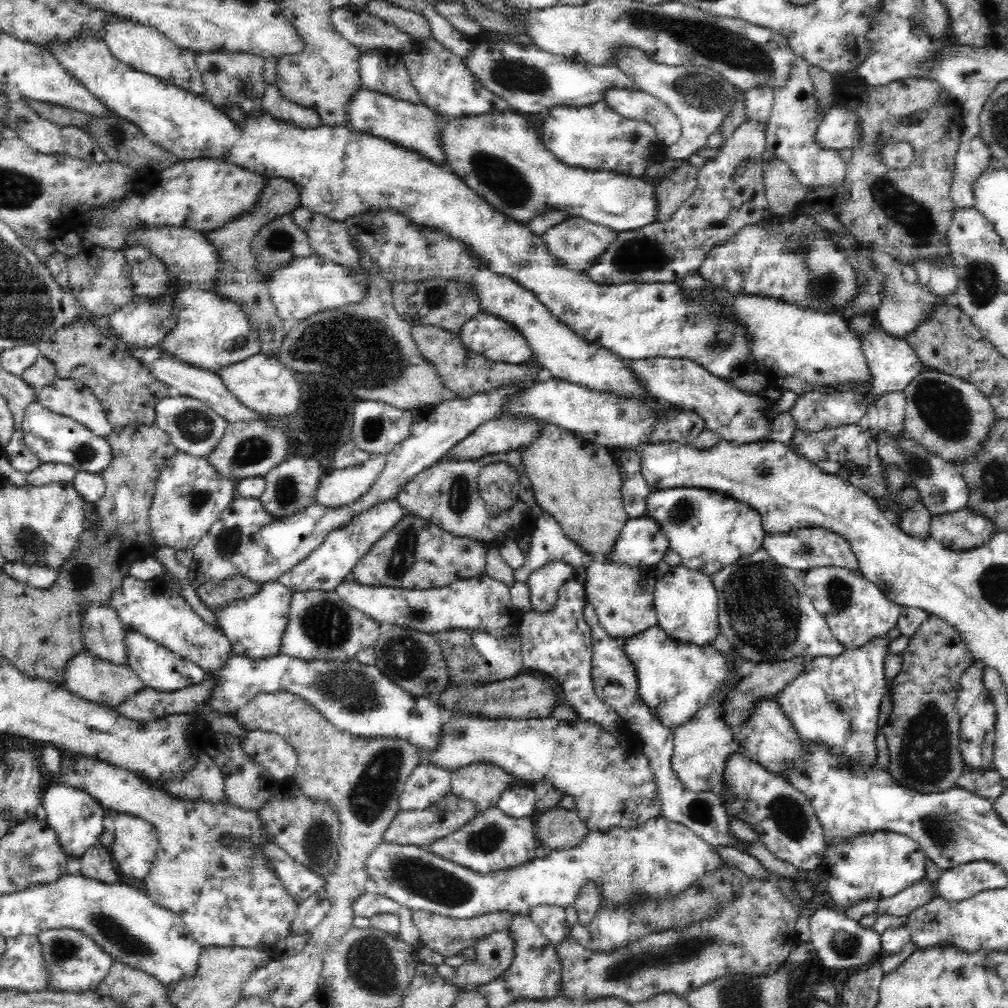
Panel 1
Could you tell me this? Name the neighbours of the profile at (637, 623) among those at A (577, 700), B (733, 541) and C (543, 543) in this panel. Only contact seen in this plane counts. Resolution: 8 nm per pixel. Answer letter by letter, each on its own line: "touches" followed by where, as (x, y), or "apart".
A: touches (585, 592)
B: apart
C: touches (586, 569)

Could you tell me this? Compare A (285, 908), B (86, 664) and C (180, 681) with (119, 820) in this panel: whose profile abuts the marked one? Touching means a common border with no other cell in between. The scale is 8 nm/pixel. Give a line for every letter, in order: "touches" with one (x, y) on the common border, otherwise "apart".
A: touches (147, 821)
B: apart
C: apart

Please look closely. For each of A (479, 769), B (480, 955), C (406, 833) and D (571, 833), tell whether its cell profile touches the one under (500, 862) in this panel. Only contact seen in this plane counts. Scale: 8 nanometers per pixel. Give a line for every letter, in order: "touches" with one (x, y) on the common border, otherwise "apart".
A: touches (487, 809)
B: apart
C: touches (450, 832)
D: touches (535, 830)

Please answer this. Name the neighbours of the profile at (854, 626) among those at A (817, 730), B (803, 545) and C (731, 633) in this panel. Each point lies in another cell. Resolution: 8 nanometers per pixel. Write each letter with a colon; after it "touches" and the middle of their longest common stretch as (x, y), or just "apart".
A: touches (869, 640)
B: touches (837, 568)
C: touches (819, 613)

